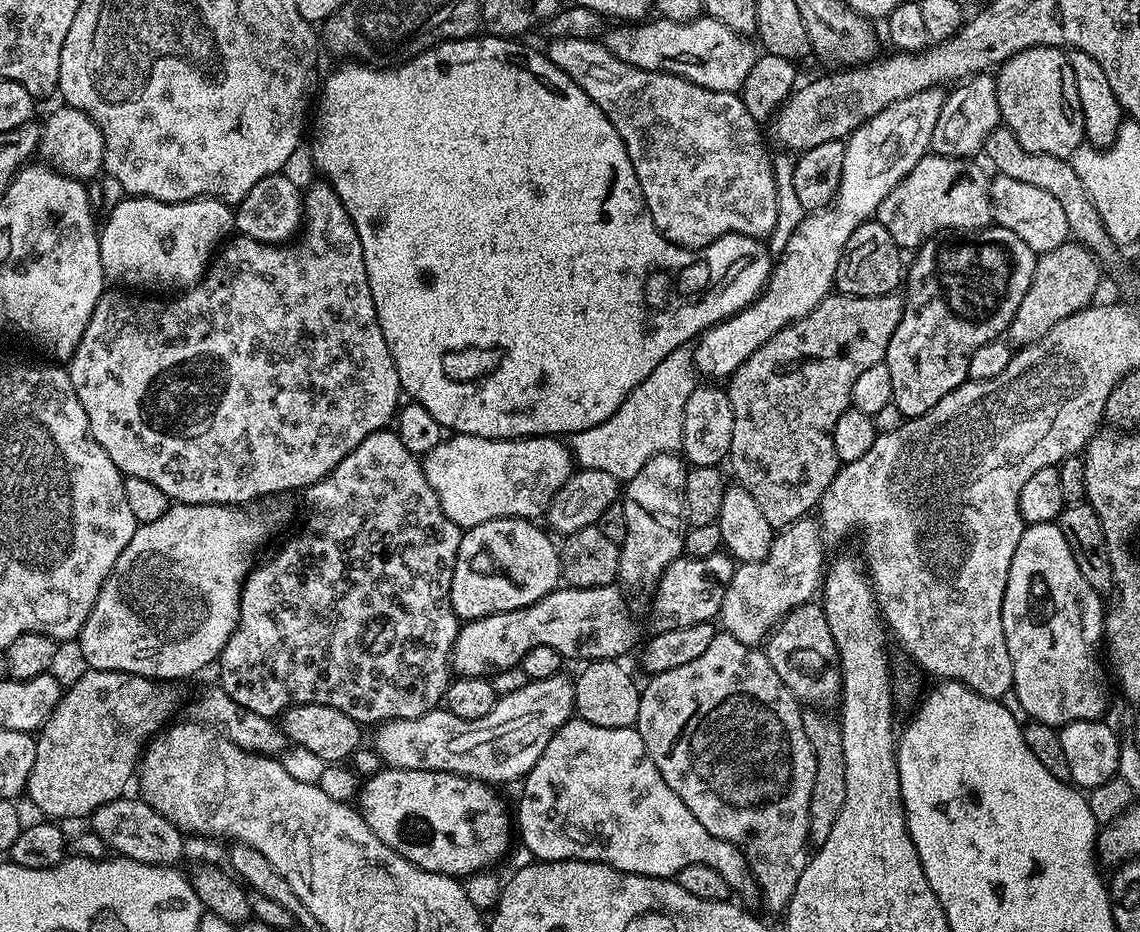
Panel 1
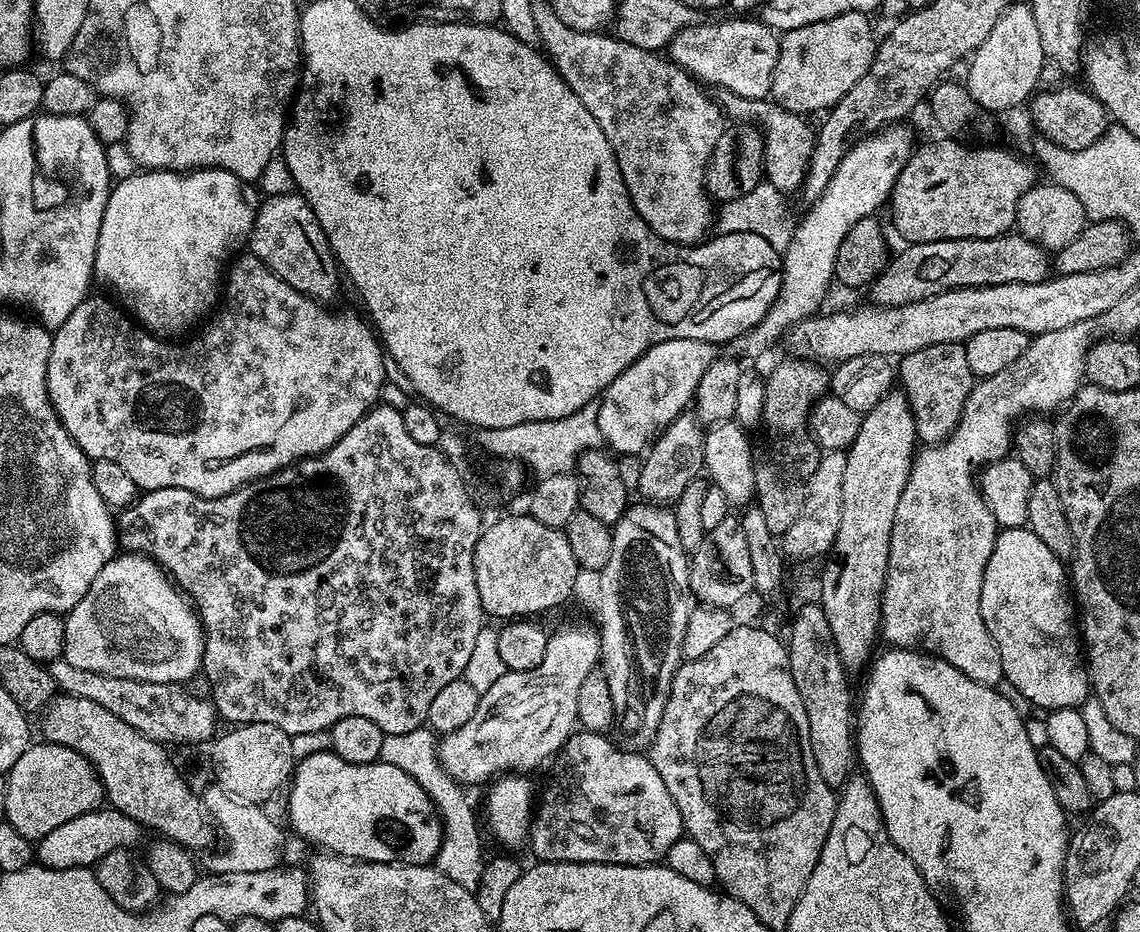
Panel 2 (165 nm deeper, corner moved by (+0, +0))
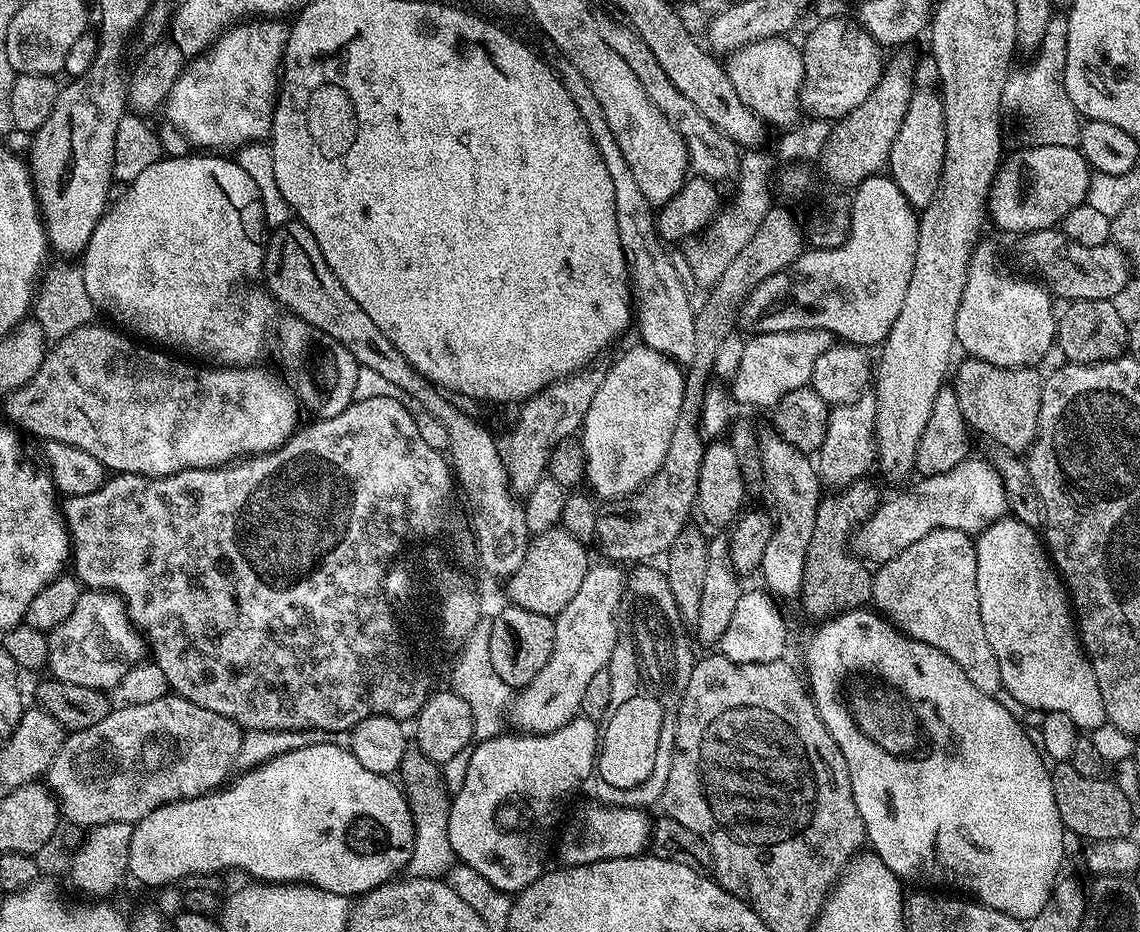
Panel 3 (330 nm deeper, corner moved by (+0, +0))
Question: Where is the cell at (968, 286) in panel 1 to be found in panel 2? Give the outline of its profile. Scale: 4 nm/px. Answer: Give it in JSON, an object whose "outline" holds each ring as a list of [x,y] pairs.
{"outline":[[[963,343],[935,344],[899,357],[898,384],[908,396],[921,445],[941,444],[960,427],[964,407],[974,387],[970,362],[966,362],[967,353]]]}

